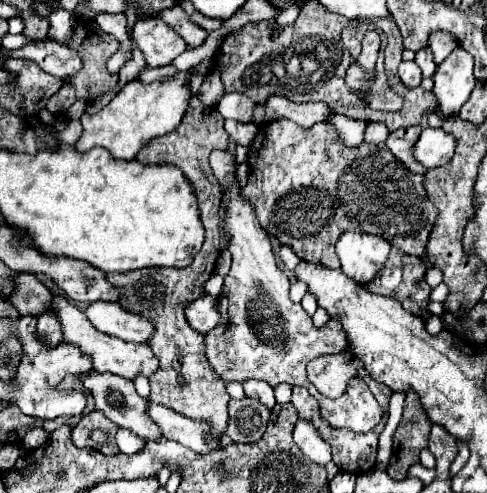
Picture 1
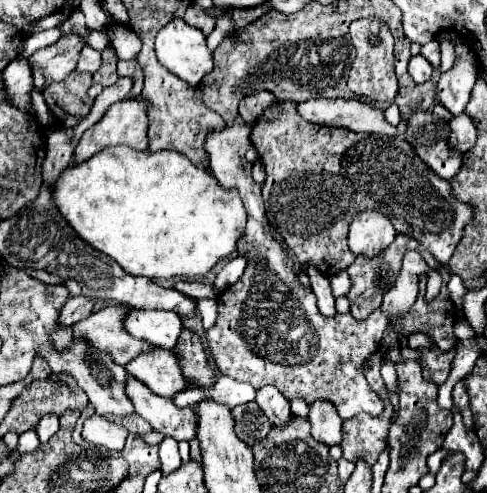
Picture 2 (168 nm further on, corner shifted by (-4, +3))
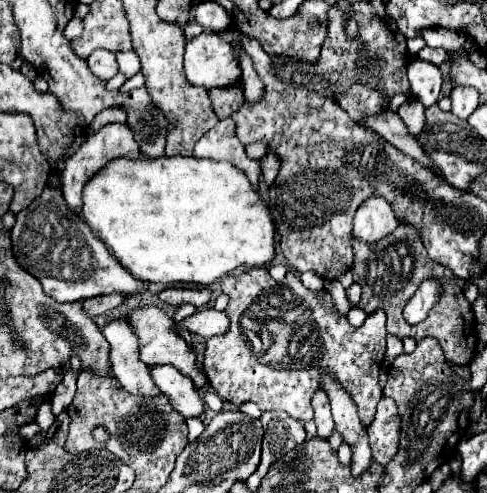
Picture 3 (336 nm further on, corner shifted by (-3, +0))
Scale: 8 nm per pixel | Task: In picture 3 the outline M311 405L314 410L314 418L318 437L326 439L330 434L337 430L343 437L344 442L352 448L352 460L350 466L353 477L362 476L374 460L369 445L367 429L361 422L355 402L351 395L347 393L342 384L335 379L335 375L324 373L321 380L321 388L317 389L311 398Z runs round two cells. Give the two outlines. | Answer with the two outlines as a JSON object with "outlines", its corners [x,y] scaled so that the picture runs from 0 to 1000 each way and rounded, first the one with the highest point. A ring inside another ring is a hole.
{"outlines":[[[[665,757],[659,789],[674,803],[686,854],[686,872],[698,876],[706,897],[723,909],[719,945],[725,968],[743,966],[768,933],[758,903],[754,870],[741,856],[729,815],[702,779],[688,769],[688,761]]],[[[651,789],[639,807],[639,822],[645,832],[645,848],[653,886],[669,890],[686,876],[686,854],[680,822],[674,817],[674,803],[665,791]]]]}

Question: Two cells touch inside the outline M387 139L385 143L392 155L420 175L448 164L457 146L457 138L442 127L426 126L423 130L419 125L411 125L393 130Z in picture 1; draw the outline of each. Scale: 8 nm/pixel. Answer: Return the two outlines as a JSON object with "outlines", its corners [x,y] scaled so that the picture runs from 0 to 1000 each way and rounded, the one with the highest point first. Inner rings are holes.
{"outlines":[[[[860,254],[819,260],[801,268],[797,284],[791,290],[799,306],[805,308],[805,314],[815,325],[821,325],[821,331],[832,333],[846,351],[873,355],[881,349],[881,343],[871,339],[848,316],[848,300],[860,284],[867,266],[869,262]]],[[[875,256],[860,284],[848,300],[848,316],[885,343],[920,333],[932,314],[938,296],[938,280],[910,260],[883,260]]]]}

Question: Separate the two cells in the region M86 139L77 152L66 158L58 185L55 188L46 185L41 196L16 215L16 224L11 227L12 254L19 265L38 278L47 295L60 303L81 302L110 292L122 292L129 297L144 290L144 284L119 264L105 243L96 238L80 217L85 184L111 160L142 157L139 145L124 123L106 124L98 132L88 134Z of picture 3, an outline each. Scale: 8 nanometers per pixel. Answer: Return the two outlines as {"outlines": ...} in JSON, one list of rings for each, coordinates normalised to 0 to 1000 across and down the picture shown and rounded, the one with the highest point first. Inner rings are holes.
{"outlines":[[[[255,249],[218,252],[201,268],[181,272],[177,282],[158,308],[136,320],[133,341],[123,349],[119,369],[138,420],[146,422],[148,430],[160,432],[160,436],[166,434],[170,420],[170,381],[175,381],[175,373],[183,371],[183,365],[189,365],[199,355],[199,349],[205,349],[220,333],[226,333],[228,325],[248,318],[279,325],[292,318],[285,306],[285,294],[275,282],[275,272],[269,270],[269,262]]],[[[94,375],[84,398],[33,438],[33,454],[23,460],[25,515],[33,519],[39,538],[80,566],[88,588],[115,613],[166,613],[226,592],[251,592],[265,602],[283,598],[296,588],[296,576],[244,535],[236,519],[218,503],[216,493],[197,483],[168,440],[138,420],[121,375],[113,381]]]]}

